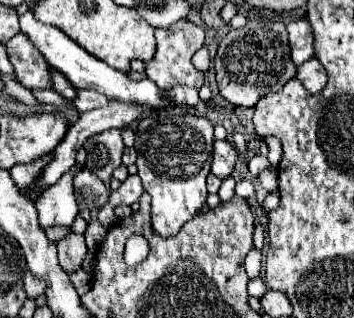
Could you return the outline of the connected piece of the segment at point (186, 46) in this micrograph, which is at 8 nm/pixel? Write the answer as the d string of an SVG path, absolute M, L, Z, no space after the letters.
M183 20L179 22L175 28L169 28L169 30L157 30L157 52L153 56L153 60L145 62L145 72L147 72L147 78L153 80L159 88L173 88L173 86L189 86L189 88L195 88L199 90L203 86L203 72L199 72L191 58L193 54L203 46L205 42L205 32L201 26L189 22L189 20Z

